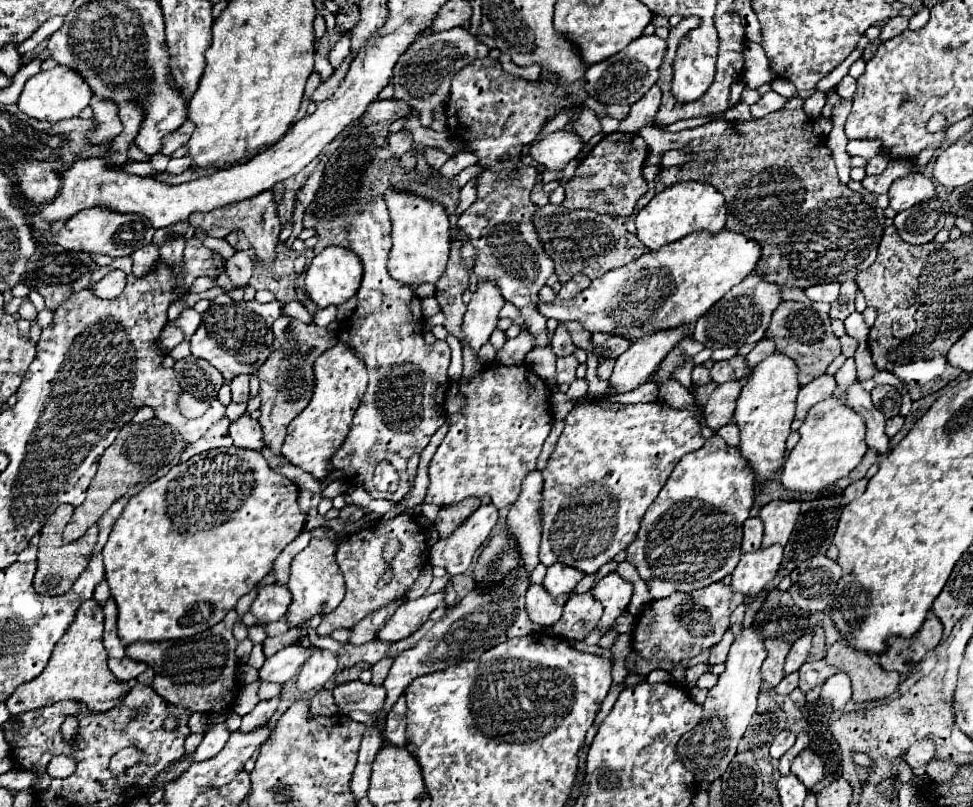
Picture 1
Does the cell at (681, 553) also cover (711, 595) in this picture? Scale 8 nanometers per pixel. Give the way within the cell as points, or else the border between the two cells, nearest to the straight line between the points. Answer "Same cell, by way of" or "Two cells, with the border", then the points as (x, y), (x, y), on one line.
Two cells, with the border (676, 592), (684, 591), (690, 593), (692, 590), (698, 588), (705, 588), (707, 585), (713, 584), (714, 582), (722, 581)

